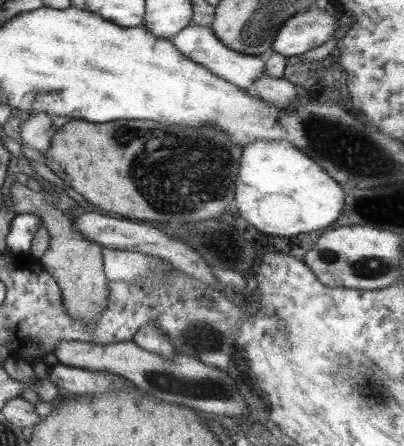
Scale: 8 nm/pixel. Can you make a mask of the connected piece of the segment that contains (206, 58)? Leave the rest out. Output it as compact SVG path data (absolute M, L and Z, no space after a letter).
M188 25L169 39L173 46L191 62L204 66L209 72L225 79L241 90L250 90L253 84L264 75L265 63L258 55L239 54L223 46L211 28L207 26Z

